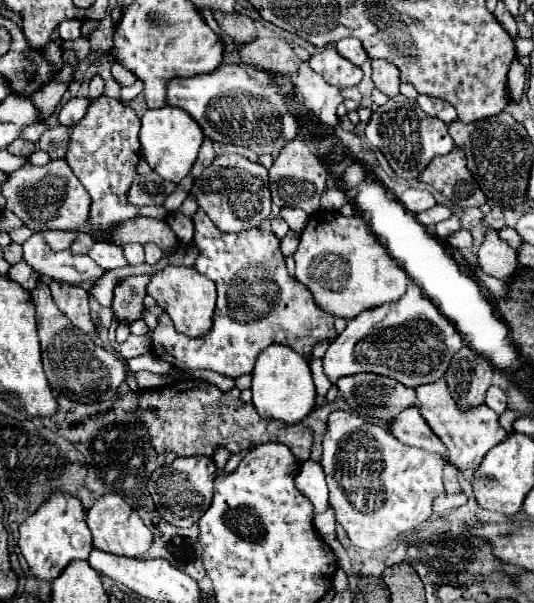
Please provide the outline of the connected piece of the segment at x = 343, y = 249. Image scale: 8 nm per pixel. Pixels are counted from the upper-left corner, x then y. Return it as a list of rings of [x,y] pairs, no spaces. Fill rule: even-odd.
[[[319,210],[309,218],[307,228],[301,232],[295,264],[295,278],[311,290],[317,306],[333,318],[351,320],[369,308],[397,302],[409,284],[405,270],[379,244],[363,218],[345,218],[339,212]]]

